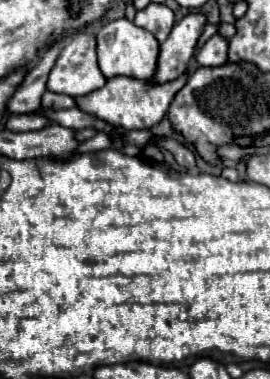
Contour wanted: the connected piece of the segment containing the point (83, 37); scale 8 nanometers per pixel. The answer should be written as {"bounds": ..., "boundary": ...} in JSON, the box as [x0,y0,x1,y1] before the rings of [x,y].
{"bounds":[48,32,106,96],"boundary":[[[78,32],[64,42],[62,52],[50,70],[48,90],[66,96],[84,96],[106,84],[96,62],[96,40],[86,32]]]}

